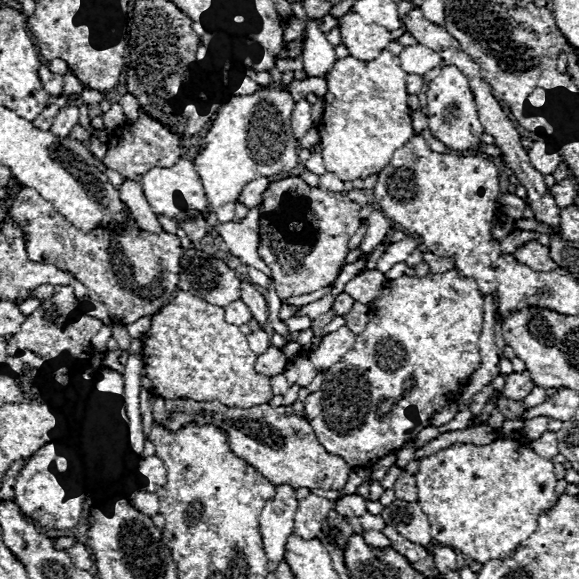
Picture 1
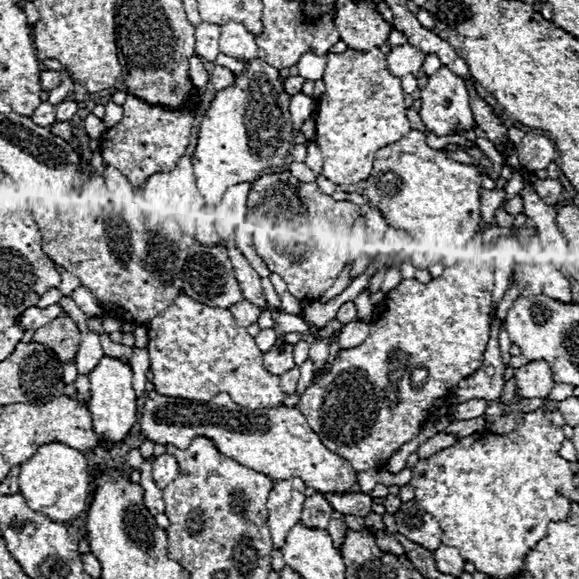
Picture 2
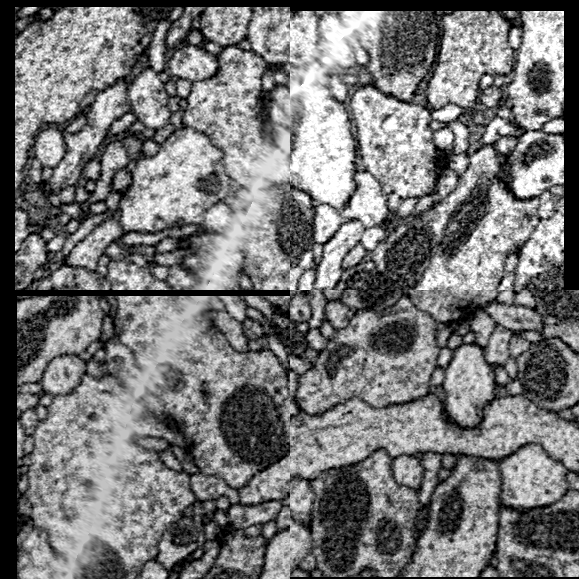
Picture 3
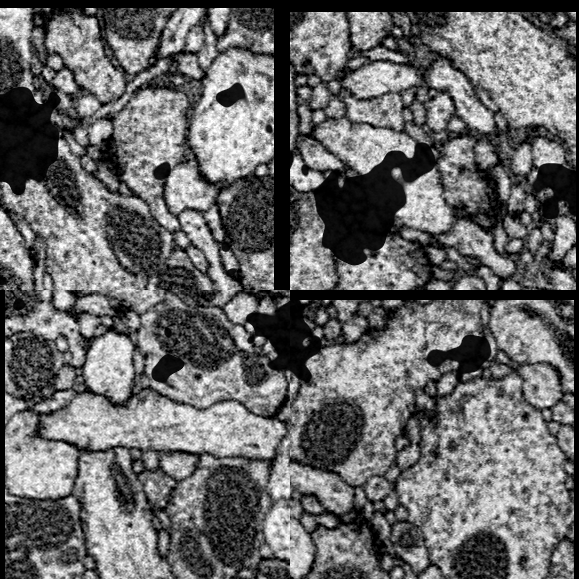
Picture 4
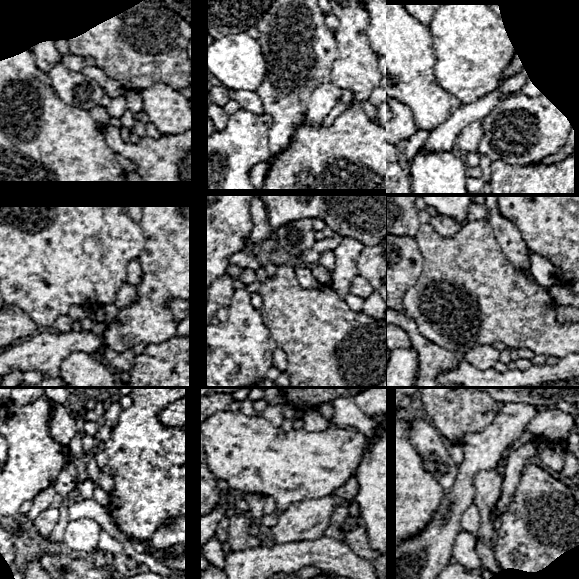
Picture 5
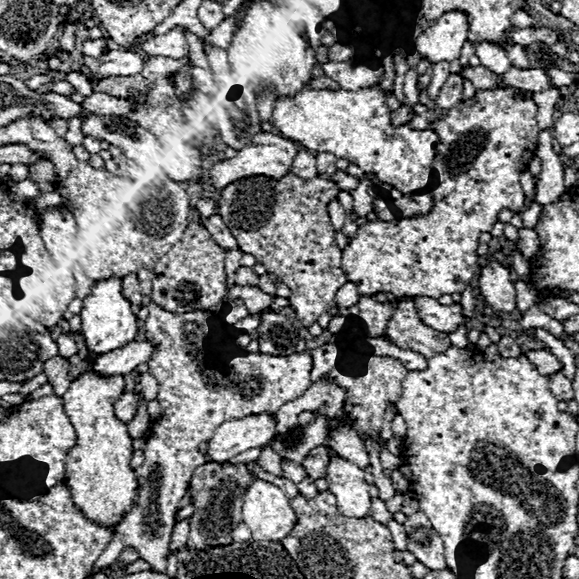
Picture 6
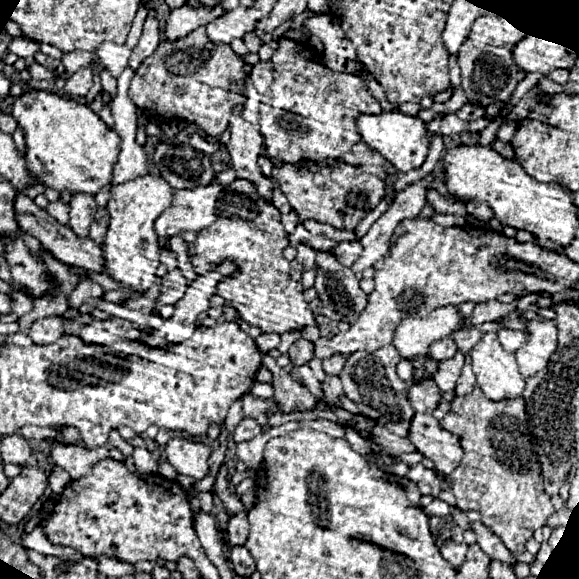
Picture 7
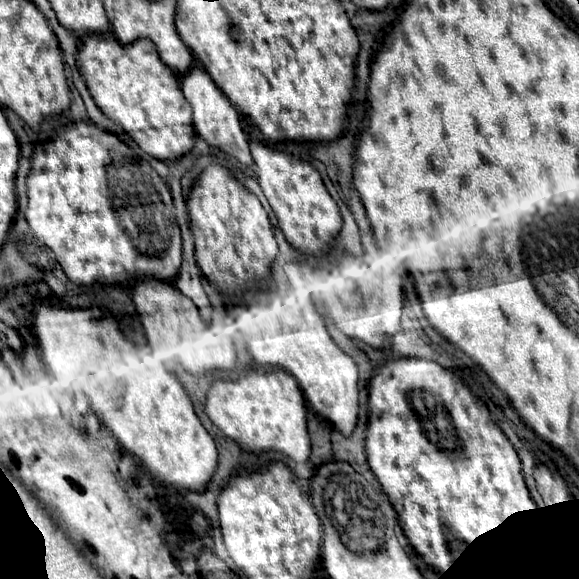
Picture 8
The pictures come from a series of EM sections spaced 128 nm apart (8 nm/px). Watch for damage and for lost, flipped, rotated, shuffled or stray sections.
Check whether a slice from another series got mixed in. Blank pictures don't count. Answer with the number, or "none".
8

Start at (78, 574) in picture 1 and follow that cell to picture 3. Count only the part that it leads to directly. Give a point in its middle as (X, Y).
(538, 550)

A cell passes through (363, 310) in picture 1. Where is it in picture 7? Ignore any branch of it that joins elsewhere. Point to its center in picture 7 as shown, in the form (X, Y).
(186, 388)

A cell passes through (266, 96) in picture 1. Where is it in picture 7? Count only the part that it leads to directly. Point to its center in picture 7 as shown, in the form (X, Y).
(69, 147)

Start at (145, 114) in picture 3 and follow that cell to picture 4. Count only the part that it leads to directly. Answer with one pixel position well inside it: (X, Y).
(440, 110)

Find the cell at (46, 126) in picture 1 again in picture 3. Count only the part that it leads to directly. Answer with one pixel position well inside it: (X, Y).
(495, 130)

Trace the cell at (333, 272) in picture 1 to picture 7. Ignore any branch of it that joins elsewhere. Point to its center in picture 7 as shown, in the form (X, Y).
(247, 232)

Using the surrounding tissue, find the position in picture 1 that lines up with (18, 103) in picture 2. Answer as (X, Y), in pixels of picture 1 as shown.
(25, 103)

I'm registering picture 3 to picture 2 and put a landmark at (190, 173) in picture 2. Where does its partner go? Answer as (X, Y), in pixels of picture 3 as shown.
(362, 190)

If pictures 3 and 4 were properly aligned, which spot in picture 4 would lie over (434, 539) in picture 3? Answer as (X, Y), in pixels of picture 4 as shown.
(145, 535)

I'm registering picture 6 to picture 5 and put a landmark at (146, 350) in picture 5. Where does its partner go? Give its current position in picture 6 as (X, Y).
(440, 291)

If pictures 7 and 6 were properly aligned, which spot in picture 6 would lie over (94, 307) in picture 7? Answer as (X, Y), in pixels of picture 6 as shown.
(406, 125)

